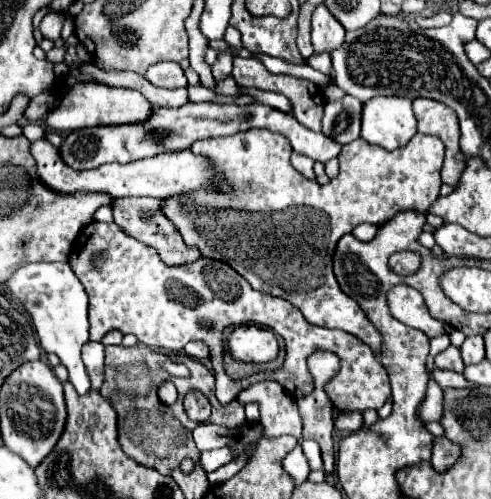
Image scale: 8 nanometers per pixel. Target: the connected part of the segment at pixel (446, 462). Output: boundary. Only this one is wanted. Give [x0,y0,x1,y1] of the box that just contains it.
[431,437,461,472]

